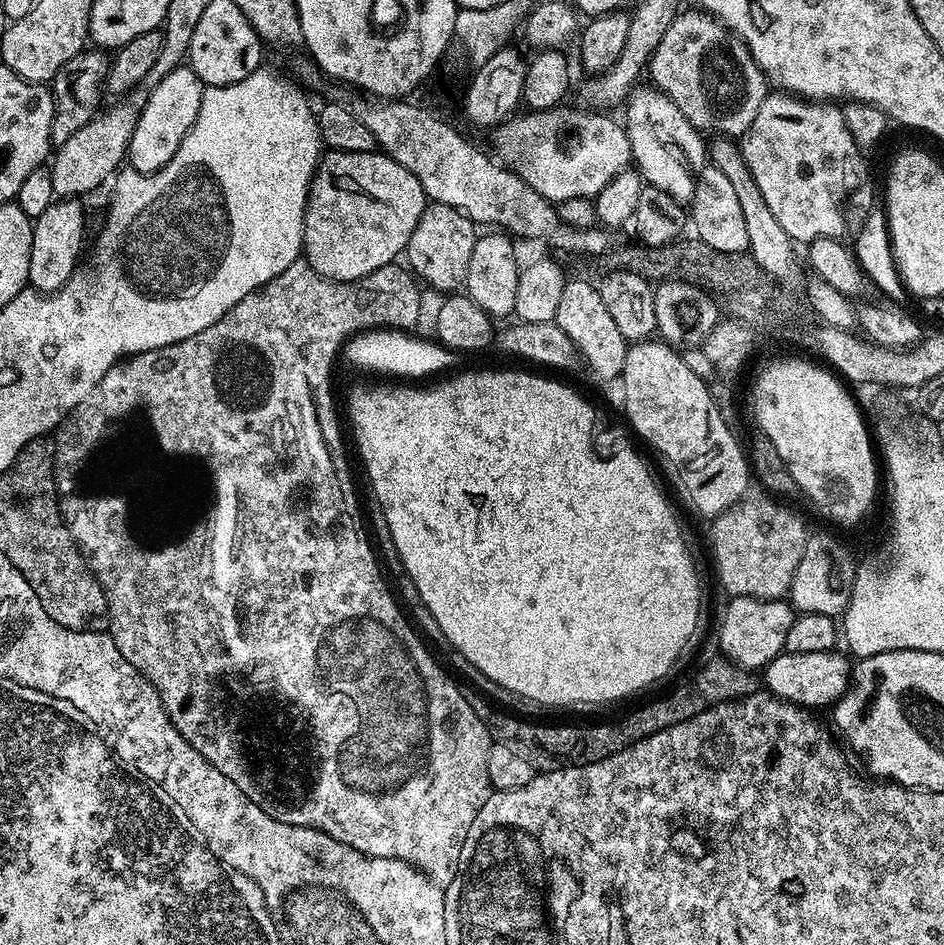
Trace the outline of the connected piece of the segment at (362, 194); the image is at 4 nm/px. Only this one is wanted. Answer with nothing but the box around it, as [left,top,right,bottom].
[303,159,422,279]

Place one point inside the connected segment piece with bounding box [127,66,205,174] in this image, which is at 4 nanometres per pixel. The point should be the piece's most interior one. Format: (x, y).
(171, 109)

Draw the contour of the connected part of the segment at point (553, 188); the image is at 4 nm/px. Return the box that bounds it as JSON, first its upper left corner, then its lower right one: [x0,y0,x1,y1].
[494,110,631,204]

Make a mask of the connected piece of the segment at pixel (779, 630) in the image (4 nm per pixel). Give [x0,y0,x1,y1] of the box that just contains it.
[718,596,796,669]

